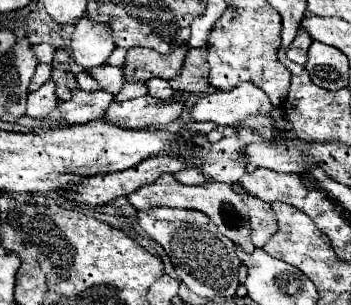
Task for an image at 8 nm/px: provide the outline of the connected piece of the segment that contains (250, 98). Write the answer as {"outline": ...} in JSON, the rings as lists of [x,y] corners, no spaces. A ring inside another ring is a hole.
{"outline":[[[240,83],[240,85],[236,85],[232,91],[214,91],[214,93],[210,93],[210,95],[204,95],[204,97],[200,97],[200,101],[190,109],[190,113],[192,113],[192,117],[196,119],[196,121],[214,121],[216,125],[220,125],[220,127],[228,127],[228,125],[232,125],[232,127],[250,127],[250,129],[256,129],[264,139],[268,139],[268,141],[276,141],[276,139],[286,139],[288,137],[288,133],[278,133],[278,131],[274,131],[274,127],[272,127],[272,119],[270,119],[270,111],[272,111],[274,107],[272,107],[272,103],[270,103],[270,99],[268,99],[268,95],[260,89],[260,87],[256,87],[254,83]]]}

